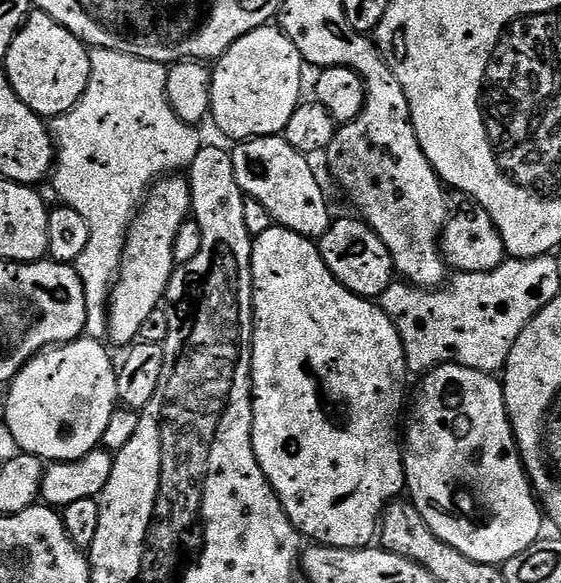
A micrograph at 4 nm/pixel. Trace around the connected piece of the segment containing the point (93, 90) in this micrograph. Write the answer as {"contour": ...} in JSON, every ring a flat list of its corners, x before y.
{"contour":[[98,48,92,49,90,56,89,84,81,100,69,112,50,119,49,129,57,151,53,163,53,179,55,178,55,190,59,193,58,201,73,208,73,212,81,212,91,233,89,244,85,244,85,252,81,252,81,256,77,256,73,264,85,288,85,334,88,338,103,340,109,334,107,303,111,301,111,289,119,277,119,265,127,243,127,229,139,213,139,207,143,205,143,199,147,197,153,183,164,176,186,171,205,142,204,139,199,139,199,134,195,131,198,129,192,123,182,122,175,114,171,101,167,98,168,67,164,63]]}

